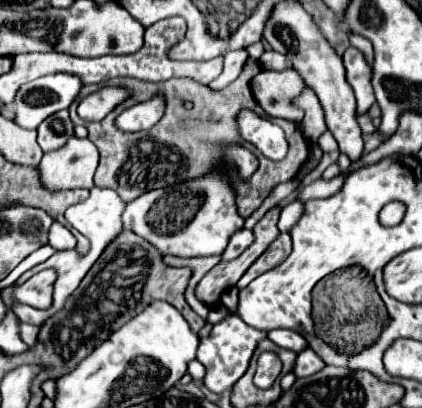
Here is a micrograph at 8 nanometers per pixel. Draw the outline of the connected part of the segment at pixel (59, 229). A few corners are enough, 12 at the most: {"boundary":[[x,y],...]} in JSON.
{"boundary":[[55,221],[49,231],[49,245],[65,251],[77,239],[65,225]]}

